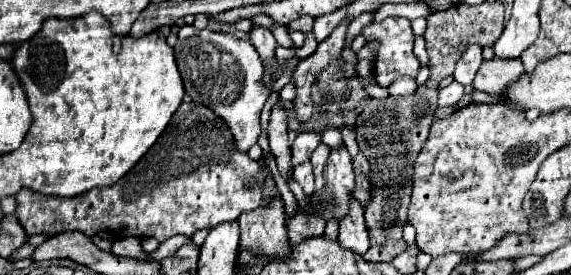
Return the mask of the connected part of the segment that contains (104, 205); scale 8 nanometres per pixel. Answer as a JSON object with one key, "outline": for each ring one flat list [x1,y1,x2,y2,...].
{"outline":[[181,104,167,130,159,136,159,142,151,146,151,150,111,188,95,188,85,194,73,198,55,198,45,196,33,190,21,190,17,194,17,218,27,230,27,234,61,234,61,232,83,232,85,236,93,236,101,230,119,232,119,238,141,236,141,238,157,238,159,242,183,234,193,236,201,228,213,228,221,222,233,222,241,216,241,212,255,210,277,196,275,190,265,190,263,184,263,166,257,160,251,160,247,152,241,152,235,146,235,138,229,126,219,118,211,108,203,104]]}

